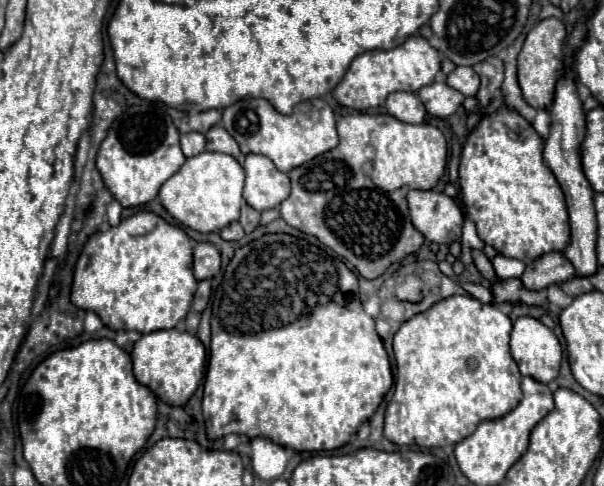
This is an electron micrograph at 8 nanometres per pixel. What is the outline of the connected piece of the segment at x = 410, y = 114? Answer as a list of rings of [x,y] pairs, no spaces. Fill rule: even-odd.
[[[392,92],[386,98],[386,112],[406,124],[420,124],[426,116],[426,108],[416,92]]]

